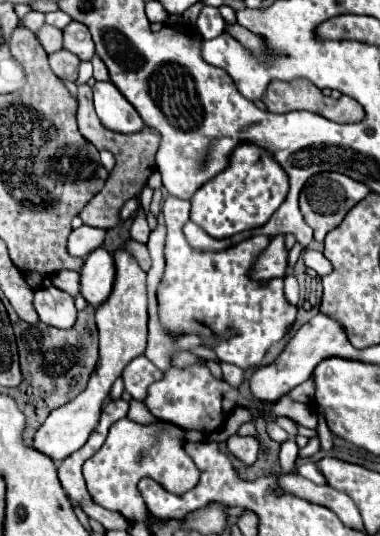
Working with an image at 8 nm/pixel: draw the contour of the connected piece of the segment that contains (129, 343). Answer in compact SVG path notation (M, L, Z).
M124 250L114 252L114 264L116 264L114 290L108 298L108 304L96 308L96 324L100 332L98 366L92 372L86 390L80 392L68 404L56 408L34 436L32 446L42 454L50 456L52 460L64 460L88 440L88 436L94 432L96 424L100 422L100 408L104 406L104 400L108 398L112 384L116 382L116 378L120 378L124 366L136 356L142 356L146 350L146 322L148 322L146 272L140 270L136 260Z

